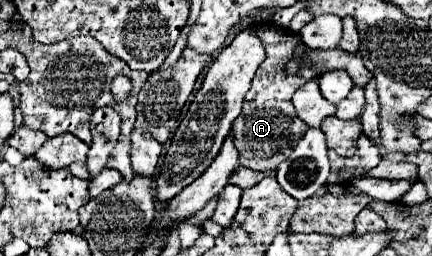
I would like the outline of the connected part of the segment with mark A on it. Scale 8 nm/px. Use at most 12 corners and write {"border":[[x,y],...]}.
{"border":[[258,29],[266,59],[234,121],[242,167],[272,171],[306,123],[292,95],[316,69],[282,67],[300,41]]}

